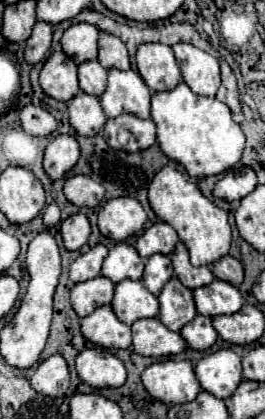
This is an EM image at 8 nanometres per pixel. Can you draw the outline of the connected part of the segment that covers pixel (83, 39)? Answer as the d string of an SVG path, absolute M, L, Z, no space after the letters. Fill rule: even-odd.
M87 22L81 24L71 24L61 38L63 52L75 62L83 64L87 60L97 58L97 38L99 38L99 28Z

